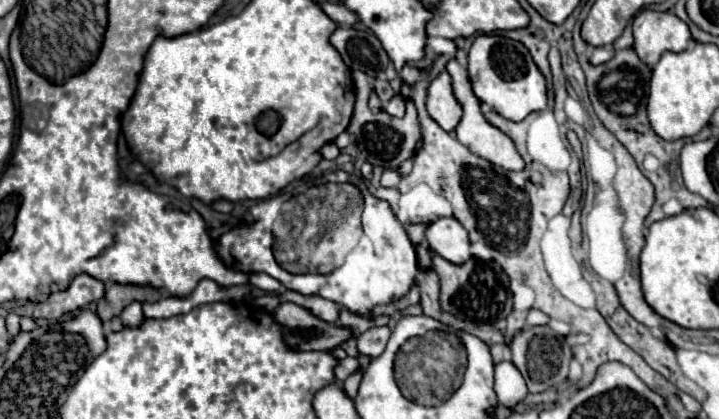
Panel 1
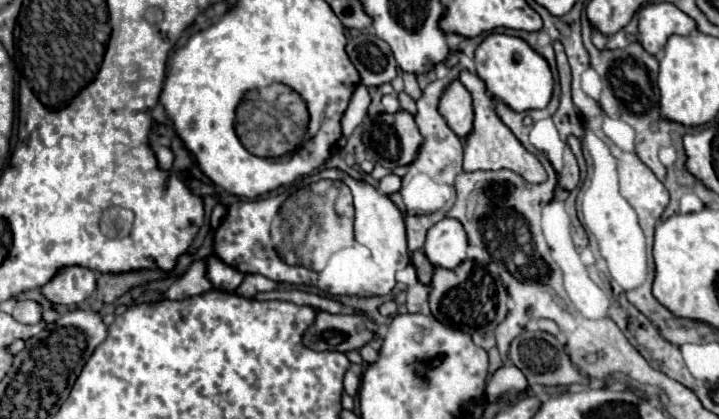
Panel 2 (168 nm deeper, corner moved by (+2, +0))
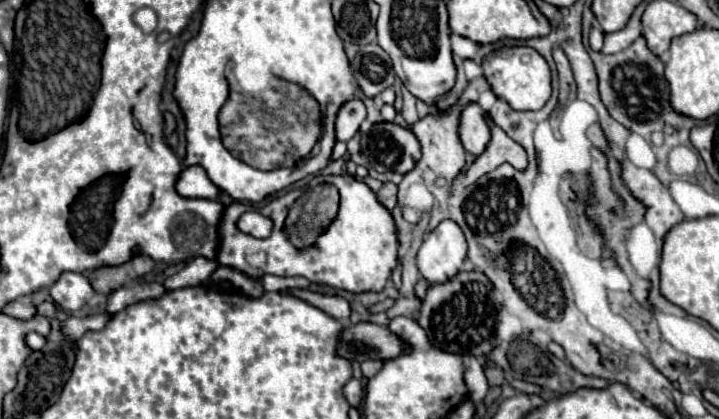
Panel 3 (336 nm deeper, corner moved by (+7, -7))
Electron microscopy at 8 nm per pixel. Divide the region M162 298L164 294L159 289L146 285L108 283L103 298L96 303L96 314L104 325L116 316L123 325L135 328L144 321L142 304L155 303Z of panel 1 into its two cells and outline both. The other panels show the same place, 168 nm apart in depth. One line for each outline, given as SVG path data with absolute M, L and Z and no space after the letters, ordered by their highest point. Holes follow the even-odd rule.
M108 283L103 298L96 303L96 314L102 323L107 325L112 318L121 315L132 302L155 303L162 298L164 294L159 289L146 285Z
M132 302L118 317L121 319L123 325L133 328L139 327L144 321L142 304L140 302Z

